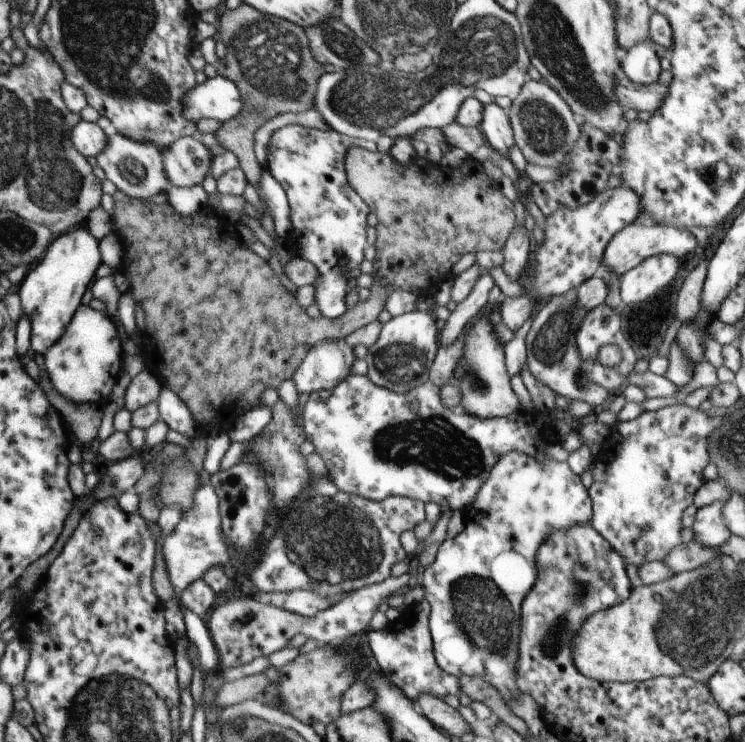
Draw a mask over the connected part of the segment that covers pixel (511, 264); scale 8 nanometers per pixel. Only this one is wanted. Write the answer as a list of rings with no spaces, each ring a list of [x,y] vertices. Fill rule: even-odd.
[[[515,227],[501,249],[503,272],[509,280],[519,281],[528,264],[528,256],[530,255],[529,239],[525,228]]]

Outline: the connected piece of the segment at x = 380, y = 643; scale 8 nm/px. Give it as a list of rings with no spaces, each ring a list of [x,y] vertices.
[[[420,600],[405,608],[394,621],[387,621],[385,627],[379,630],[366,629],[365,640],[371,654],[379,666],[380,674],[385,676],[409,700],[415,701],[422,694],[435,695],[444,699],[444,696],[458,696],[458,677],[447,674],[435,662],[432,653],[432,638],[428,629],[429,603]]]

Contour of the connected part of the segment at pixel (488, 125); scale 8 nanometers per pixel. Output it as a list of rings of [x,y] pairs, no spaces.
[[[494,102],[483,106],[479,129],[485,143],[491,150],[508,159],[507,152],[515,144],[506,112]]]

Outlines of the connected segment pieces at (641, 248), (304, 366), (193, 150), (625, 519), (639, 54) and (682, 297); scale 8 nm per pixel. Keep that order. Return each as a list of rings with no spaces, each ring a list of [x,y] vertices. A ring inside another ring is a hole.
[[[636,221],[627,225],[625,228],[618,230],[614,234],[613,240],[607,244],[605,252],[602,254],[601,266],[606,270],[613,271],[617,275],[631,270],[647,257],[660,254],[670,254],[675,258],[683,258],[689,256],[689,252],[697,245],[695,237],[685,228],[669,227],[665,224],[652,224],[644,226]]]
[[[344,338],[322,341],[309,350],[291,380],[298,393],[329,390],[350,374],[354,360],[352,347]]]
[[[186,136],[165,149],[163,156],[169,180],[180,187],[194,187],[205,182],[214,155],[197,136]]]
[[[669,405],[654,411],[643,411],[628,421],[615,423],[607,438],[593,456],[592,484],[589,486],[593,514],[589,524],[627,564],[640,567],[664,558],[681,543],[682,512],[692,504],[693,494],[701,486],[701,470],[709,462],[707,438],[717,430],[721,417],[709,416],[696,407]]]
[[[641,41],[623,53],[623,72],[627,79],[640,85],[650,85],[658,79],[659,60],[655,52],[647,46],[647,41]]]
[[[699,262],[699,266],[695,270],[691,270],[685,276],[685,280],[681,282],[676,298],[676,311],[674,312],[675,320],[680,323],[687,323],[698,314],[705,275],[705,262]]]

